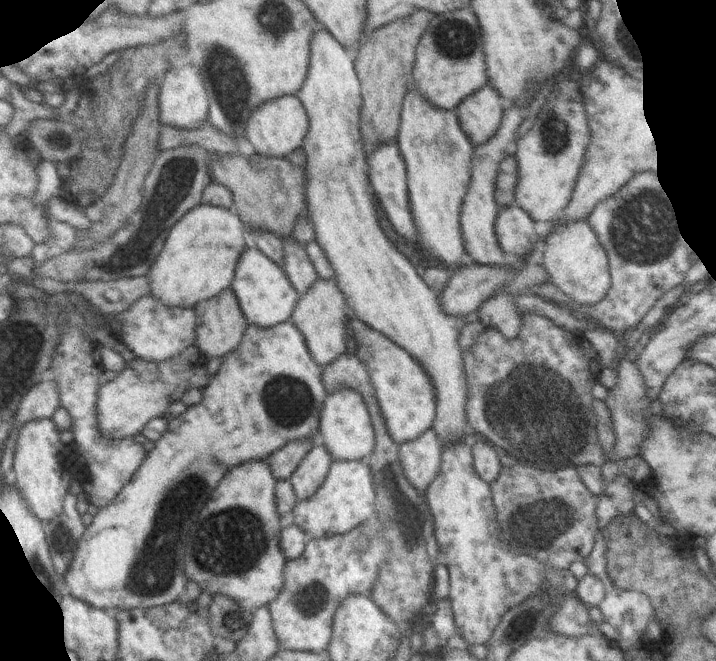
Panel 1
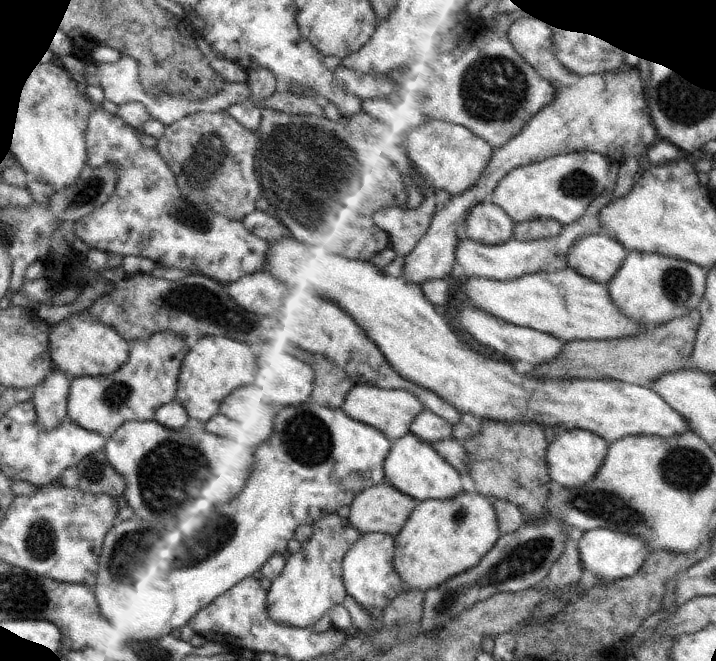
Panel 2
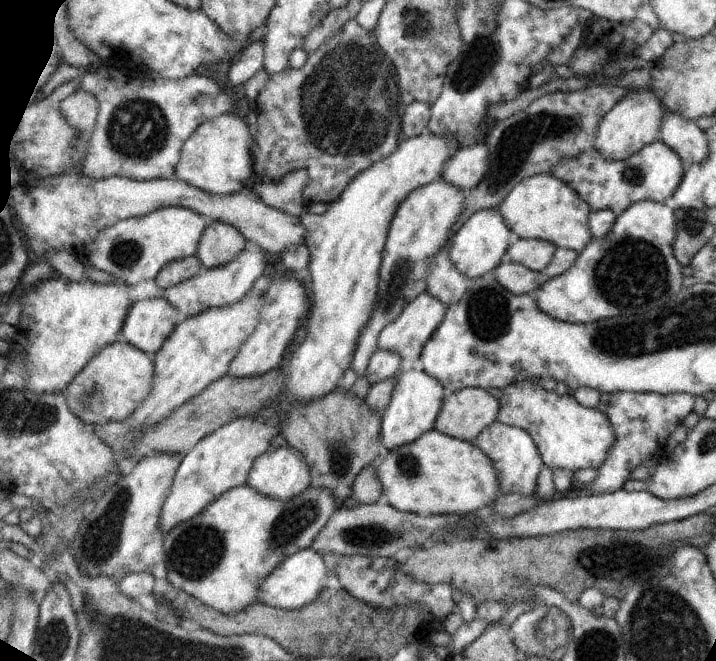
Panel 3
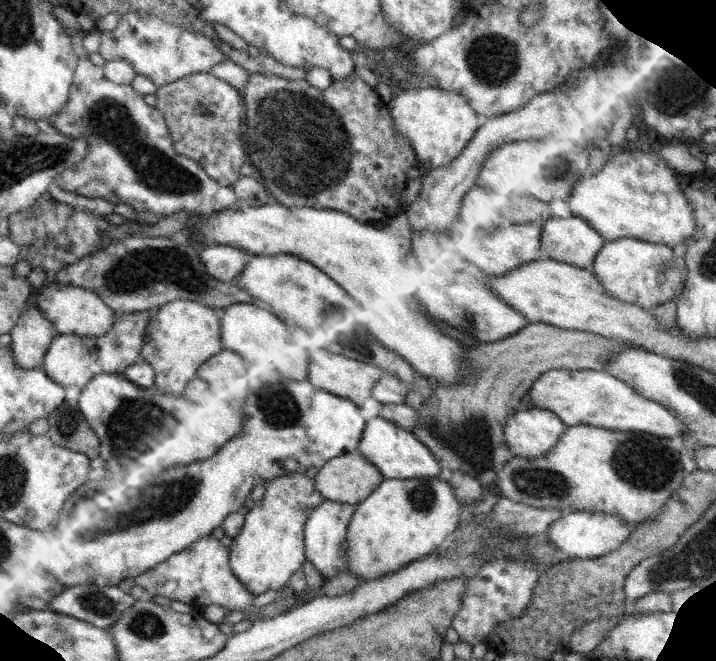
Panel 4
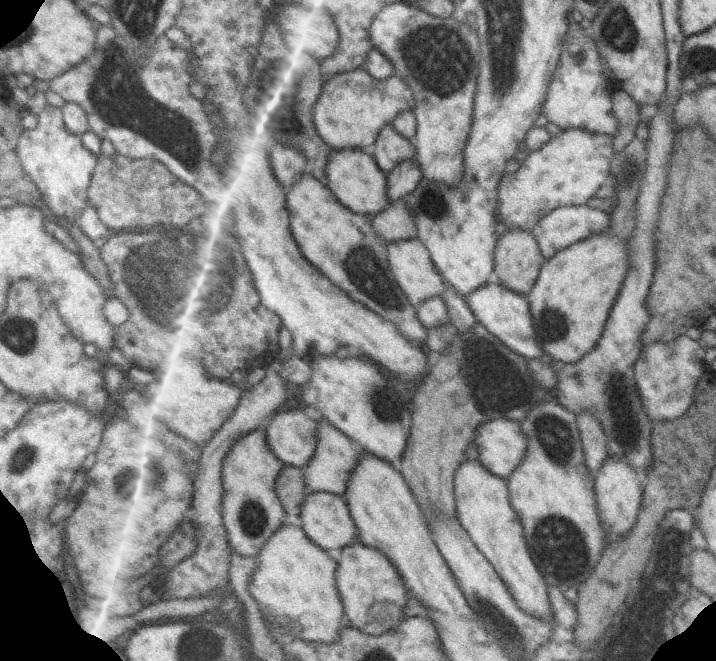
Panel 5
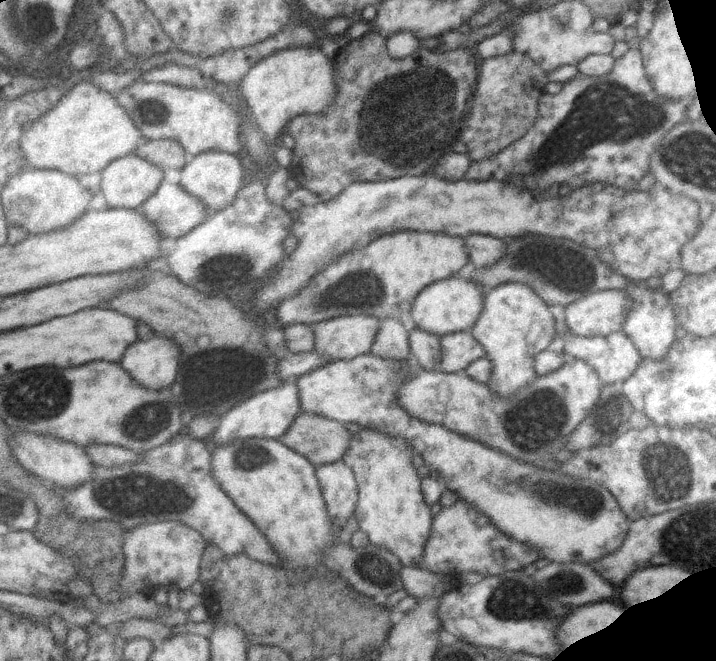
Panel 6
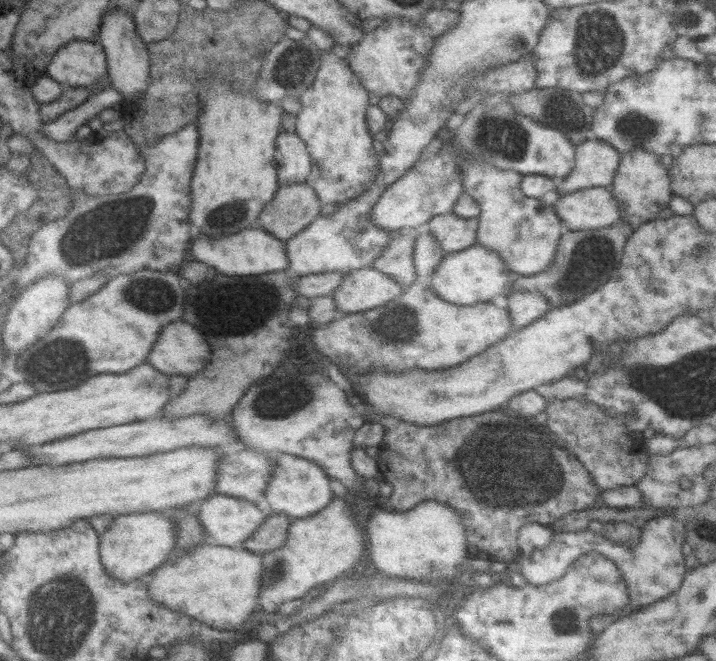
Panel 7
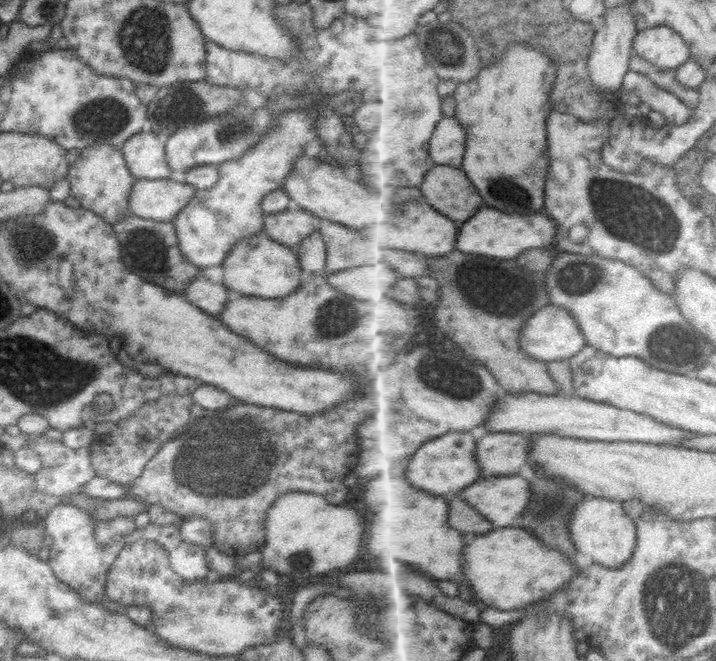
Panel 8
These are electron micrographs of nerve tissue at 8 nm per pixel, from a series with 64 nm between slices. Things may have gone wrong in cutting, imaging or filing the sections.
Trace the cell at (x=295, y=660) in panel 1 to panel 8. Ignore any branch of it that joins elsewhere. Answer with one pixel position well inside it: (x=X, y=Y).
(x=100, y=181)

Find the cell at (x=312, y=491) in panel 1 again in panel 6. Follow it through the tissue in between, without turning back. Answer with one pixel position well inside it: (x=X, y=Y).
(x=457, y=349)

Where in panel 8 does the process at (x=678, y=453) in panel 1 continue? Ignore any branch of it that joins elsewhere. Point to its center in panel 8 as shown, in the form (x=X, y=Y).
(x=77, y=560)

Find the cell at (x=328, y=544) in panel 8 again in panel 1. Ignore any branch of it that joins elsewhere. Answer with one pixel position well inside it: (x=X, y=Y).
(x=575, y=259)

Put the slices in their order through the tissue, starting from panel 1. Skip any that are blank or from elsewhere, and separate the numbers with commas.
1, 2, 3, 4, 5, 6, 7, 8

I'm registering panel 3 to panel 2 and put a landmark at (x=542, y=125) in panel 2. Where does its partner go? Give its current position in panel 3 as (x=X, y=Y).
(x=117, y=186)

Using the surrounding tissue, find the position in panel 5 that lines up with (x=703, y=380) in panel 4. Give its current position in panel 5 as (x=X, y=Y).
(x=491, y=627)

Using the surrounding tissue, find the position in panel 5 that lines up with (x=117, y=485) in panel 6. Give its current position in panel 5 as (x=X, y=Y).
(x=621, y=441)

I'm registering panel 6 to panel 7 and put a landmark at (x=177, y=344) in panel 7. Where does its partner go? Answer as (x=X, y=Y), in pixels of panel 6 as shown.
(x=157, y=363)

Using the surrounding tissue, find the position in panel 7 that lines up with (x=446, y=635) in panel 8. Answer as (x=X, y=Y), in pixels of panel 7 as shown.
(x=287, y=654)

